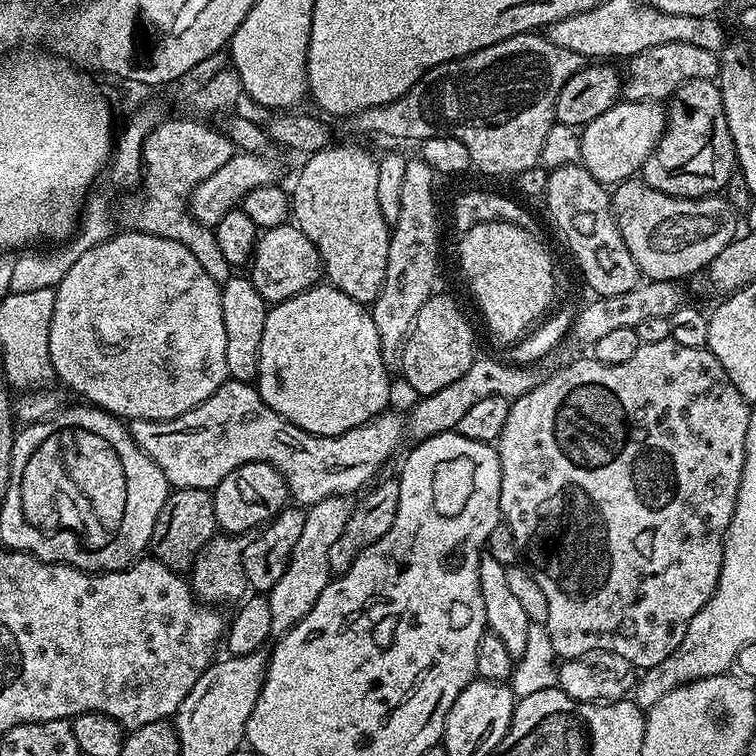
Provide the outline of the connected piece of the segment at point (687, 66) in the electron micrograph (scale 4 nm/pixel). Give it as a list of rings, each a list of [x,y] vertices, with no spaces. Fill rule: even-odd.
[[[666,42],[662,46],[650,46],[650,50],[642,50],[642,54],[627,61],[626,67],[628,76],[626,72],[622,80],[622,96],[625,101],[664,102],[688,80],[715,81],[720,72],[720,57],[717,53],[702,50],[700,46],[690,46],[686,42]]]

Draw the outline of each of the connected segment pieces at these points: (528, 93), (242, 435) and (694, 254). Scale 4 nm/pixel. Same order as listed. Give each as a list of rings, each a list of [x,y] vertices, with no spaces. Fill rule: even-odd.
[[[524,32],[521,36],[494,42],[494,46],[486,46],[457,60],[434,66],[421,80],[414,82],[414,86],[410,86],[402,98],[349,116],[346,124],[356,132],[365,132],[368,136],[389,136],[392,140],[423,142],[449,136],[470,150],[475,171],[485,172],[488,176],[516,178],[521,172],[538,164],[546,134],[554,122],[558,94],[565,82],[585,64],[583,56],[574,54],[574,50],[554,46],[547,35]]]
[[[229,378],[222,386],[218,386],[218,390],[214,390],[214,394],[210,394],[210,398],[206,398],[206,402],[194,406],[194,410],[169,420],[134,420],[127,425],[127,430],[132,435],[133,442],[162,470],[162,474],[173,489],[215,490],[222,482],[222,478],[238,470],[238,466],[269,464],[274,470],[278,470],[278,474],[282,474],[289,497],[297,505],[311,506],[331,496],[351,497],[352,492],[359,493],[369,485],[374,478],[372,475],[399,446],[402,420],[401,417],[399,420],[392,410],[388,410],[362,426],[354,426],[354,430],[346,430],[346,434],[337,436],[310,434],[294,426],[274,410],[270,410],[270,406],[266,406],[255,383]]]
[[[643,179],[624,180],[611,189],[612,217],[636,267],[650,280],[683,281],[700,272],[737,235],[734,209],[723,195],[682,200],[654,190]]]

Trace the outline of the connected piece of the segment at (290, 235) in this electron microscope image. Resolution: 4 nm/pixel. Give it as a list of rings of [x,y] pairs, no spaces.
[[[292,222],[266,228],[259,233],[256,250],[250,261],[251,268],[252,284],[269,305],[281,304],[283,300],[294,298],[307,288],[317,287],[322,280],[320,255],[314,242],[310,242],[310,238],[306,238],[306,234],[302,234],[302,230]]]

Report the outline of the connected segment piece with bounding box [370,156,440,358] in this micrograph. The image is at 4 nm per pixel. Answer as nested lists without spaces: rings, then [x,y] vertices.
[[[419,156],[407,159],[405,177],[401,185],[402,206],[398,213],[398,222],[390,228],[392,237],[390,254],[386,254],[386,276],[378,298],[370,305],[374,326],[378,329],[380,350],[388,358],[395,357],[403,349],[408,333],[412,331],[412,323],[418,316],[418,310],[422,310],[424,303],[437,291],[436,271],[439,270],[440,264],[436,259],[440,256],[440,224],[436,221],[436,196],[432,193],[434,179],[436,176],[432,168]]]

